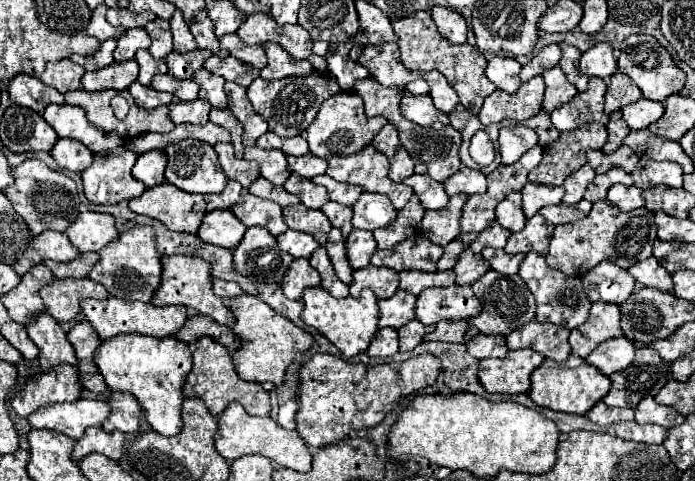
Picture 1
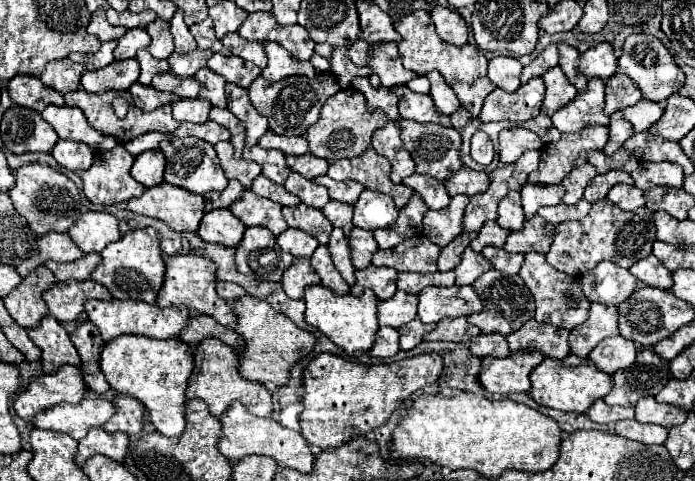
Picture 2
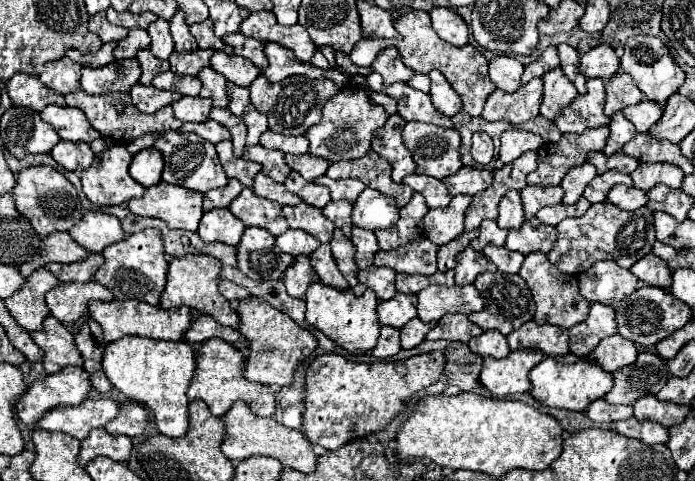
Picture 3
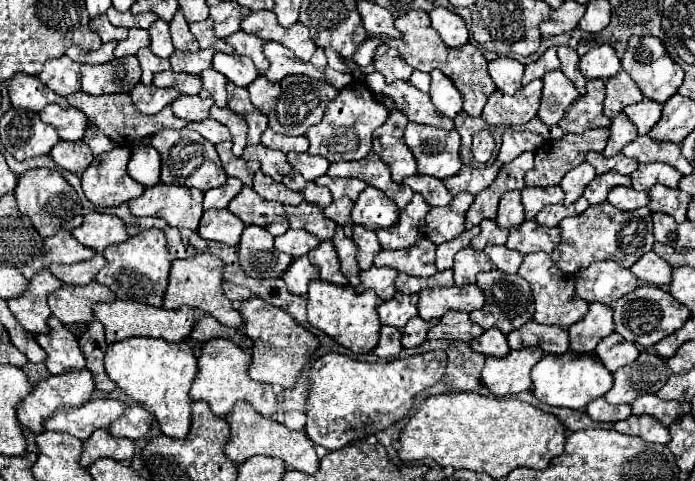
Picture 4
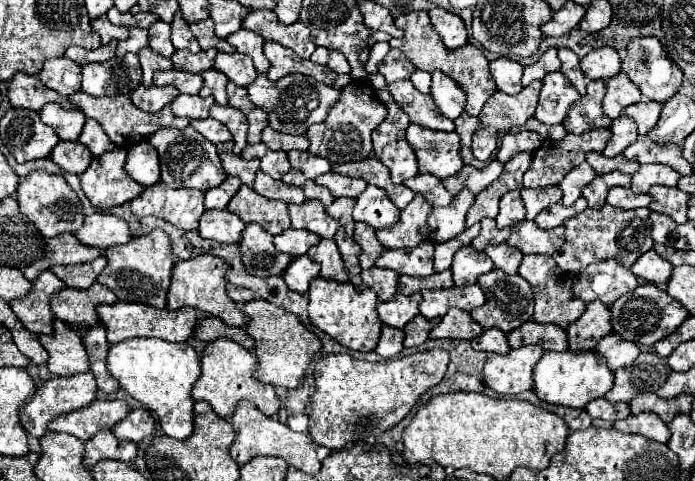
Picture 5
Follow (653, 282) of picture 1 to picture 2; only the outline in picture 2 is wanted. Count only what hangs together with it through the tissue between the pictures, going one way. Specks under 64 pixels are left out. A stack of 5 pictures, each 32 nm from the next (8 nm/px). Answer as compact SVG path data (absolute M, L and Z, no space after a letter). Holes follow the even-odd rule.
M648 256L646 260L640 260L638 264L634 264L630 268L630 272L646 286L654 286L654 288L660 288L660 290L672 288L672 274L654 256Z

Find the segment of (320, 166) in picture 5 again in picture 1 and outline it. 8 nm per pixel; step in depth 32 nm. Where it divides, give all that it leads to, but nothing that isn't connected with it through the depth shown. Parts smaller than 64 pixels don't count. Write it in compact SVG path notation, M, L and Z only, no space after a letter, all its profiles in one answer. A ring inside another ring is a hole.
M306 154L306 156L288 156L288 166L294 174L306 178L306 180L312 180L314 176L318 174L324 174L328 164L324 158L318 158L318 156L312 156L312 154Z

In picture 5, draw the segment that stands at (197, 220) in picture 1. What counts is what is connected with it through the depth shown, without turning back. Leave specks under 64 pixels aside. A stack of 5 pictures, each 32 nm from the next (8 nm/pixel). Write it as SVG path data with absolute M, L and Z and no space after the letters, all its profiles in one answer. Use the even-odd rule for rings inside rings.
M154 184L144 188L142 196L130 202L134 216L156 216L170 222L176 228L196 230L204 212L204 194L196 188L170 188L166 184Z

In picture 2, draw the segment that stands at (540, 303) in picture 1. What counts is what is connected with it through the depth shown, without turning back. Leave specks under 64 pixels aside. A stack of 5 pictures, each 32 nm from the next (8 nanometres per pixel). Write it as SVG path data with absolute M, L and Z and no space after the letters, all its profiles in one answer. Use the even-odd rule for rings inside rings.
M528 252L526 260L520 268L520 278L526 282L526 286L530 288L532 296L536 300L536 322L548 322L548 324L572 330L572 328L576 328L588 320L590 302L582 292L580 280L566 276L564 272L558 272L556 268L546 264L544 254Z

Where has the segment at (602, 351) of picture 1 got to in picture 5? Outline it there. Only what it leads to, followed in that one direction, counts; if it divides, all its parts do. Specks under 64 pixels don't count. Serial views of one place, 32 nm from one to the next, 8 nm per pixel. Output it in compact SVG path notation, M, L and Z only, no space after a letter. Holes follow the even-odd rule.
M608 334L608 336L604 336L604 338L598 342L596 352L606 358L606 366L608 366L612 372L614 372L616 368L620 368L620 366L632 364L632 362L638 358L638 354L640 354L640 350L638 350L638 346L636 346L634 342L622 340L618 334Z

